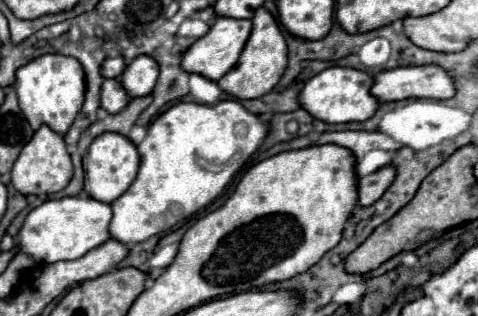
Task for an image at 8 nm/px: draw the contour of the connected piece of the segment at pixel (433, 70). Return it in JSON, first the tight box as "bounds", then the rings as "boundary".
{"bounds":[372,65,456,101],"boundary":[[[412,65],[380,71],[374,77],[372,95],[380,101],[404,99],[450,99],[456,95],[452,75],[440,65]]]}

